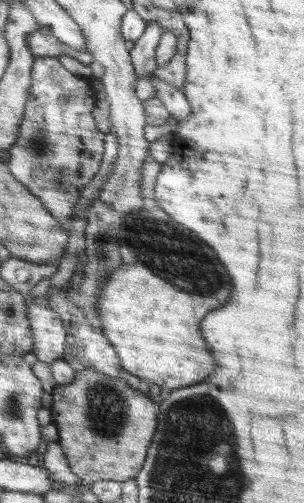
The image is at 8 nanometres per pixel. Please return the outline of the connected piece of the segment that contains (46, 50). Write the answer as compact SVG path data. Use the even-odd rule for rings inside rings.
M38 30L29 34L27 45L29 45L33 57L53 56L58 58L59 56L66 55L79 60L81 64L85 65L89 65L94 61L90 53L79 52L75 48L67 47L65 44L59 42L59 40L56 40L53 35L45 35Z

